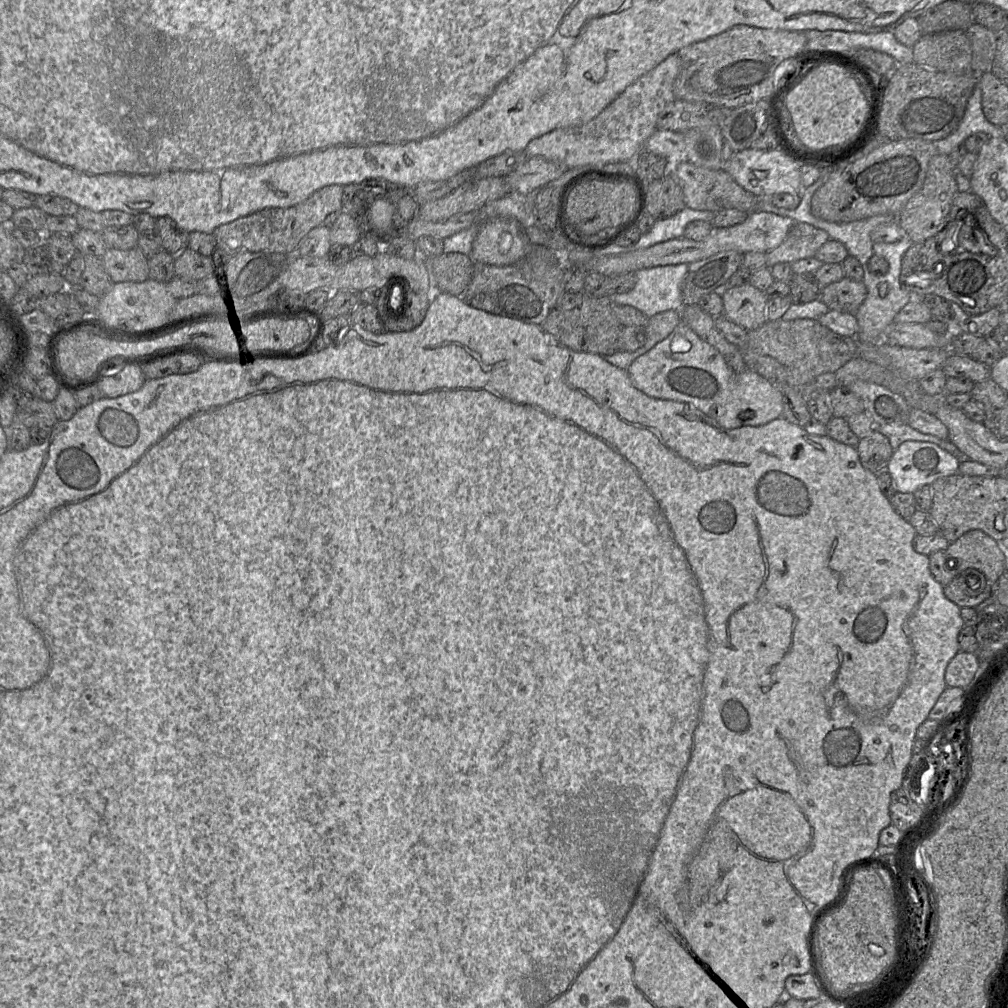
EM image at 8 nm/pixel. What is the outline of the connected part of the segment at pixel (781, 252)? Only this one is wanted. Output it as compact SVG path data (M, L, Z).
M796 223L785 240L767 253L766 267L771 268L778 263L792 264L801 259L814 257L829 240L830 237L824 230L807 223Z

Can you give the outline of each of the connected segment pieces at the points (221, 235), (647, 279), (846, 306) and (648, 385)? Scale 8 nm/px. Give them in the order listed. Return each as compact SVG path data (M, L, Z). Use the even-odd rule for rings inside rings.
M329 185L315 191L310 197L299 204L287 208L266 208L250 215L238 218L230 223L217 227L212 235L216 247L223 249L233 256L241 252L276 252L295 255L300 241L314 228L322 225L324 219L331 213L343 211L343 186Z
M689 264L657 266L636 271L634 288L625 294L609 296L613 305L631 306L646 317L683 308L682 284Z
M844 277L823 288L821 300L831 310L854 314L867 296L867 289L862 281Z
M681 321L676 326L676 328L671 332L671 334L668 335L664 340L660 341L648 352L644 353L643 355L635 359L629 366L629 368L626 369L626 372L632 384L644 394L656 399L673 400L687 403L693 406L694 408L700 410L704 414L713 418L719 424L719 426L721 426L724 429L733 429L742 426L762 426L776 418L782 417L783 414L782 394L776 385L774 385L773 383L769 382L766 378L760 376L759 374L749 369L747 369L743 373L734 372L726 363L724 357L714 347L700 339L698 335L695 332L693 332L683 321Z

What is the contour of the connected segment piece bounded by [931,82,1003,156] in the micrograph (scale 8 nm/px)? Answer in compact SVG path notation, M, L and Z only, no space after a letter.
M977 82L957 129L946 138L931 141L935 145L936 153L948 156L967 137L977 132L984 132L990 137L1003 136L1002 127L990 123L985 117L982 109L981 95L981 88Z

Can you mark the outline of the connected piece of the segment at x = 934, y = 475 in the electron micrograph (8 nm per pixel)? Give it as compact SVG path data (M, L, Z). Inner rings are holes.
M903 442L887 466L897 493L914 493L959 470L959 459L928 442Z

